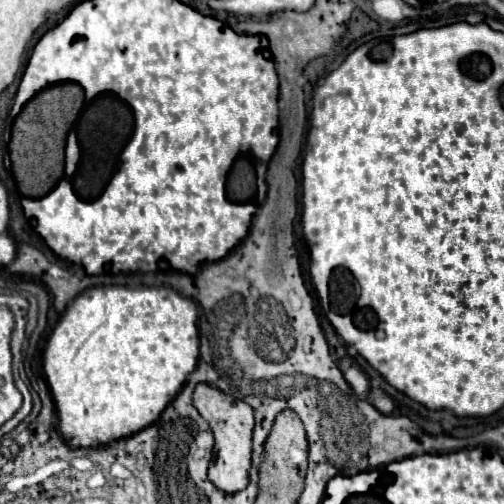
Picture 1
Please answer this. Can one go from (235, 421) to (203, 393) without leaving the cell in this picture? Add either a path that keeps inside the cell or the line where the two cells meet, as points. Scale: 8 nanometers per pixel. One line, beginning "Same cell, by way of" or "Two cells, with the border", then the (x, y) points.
Same cell, by way of (221, 405)

